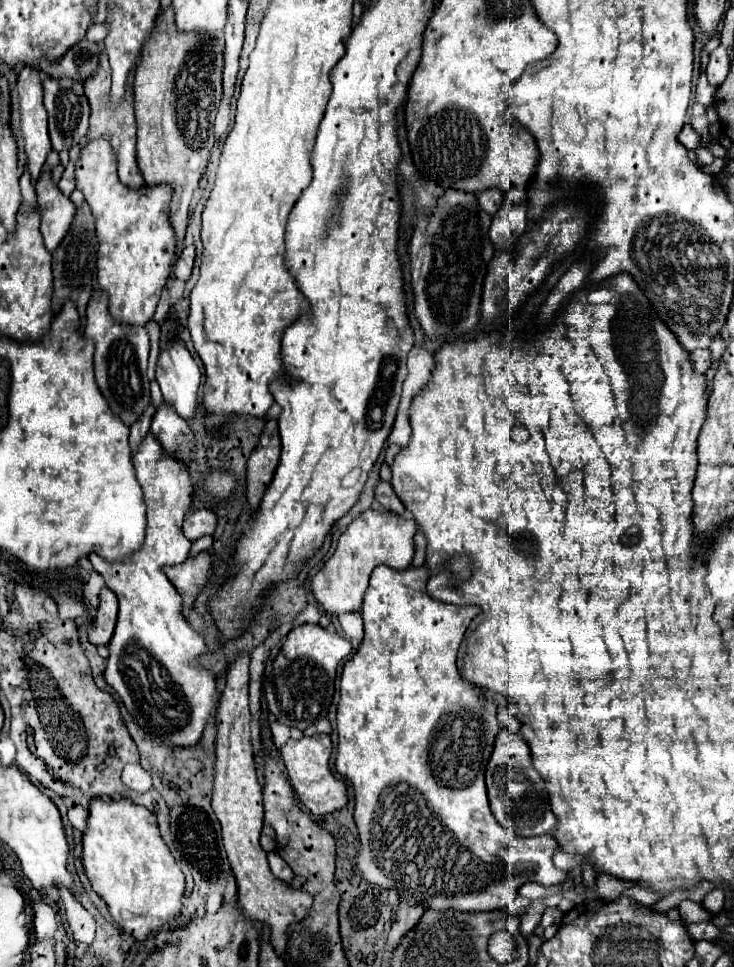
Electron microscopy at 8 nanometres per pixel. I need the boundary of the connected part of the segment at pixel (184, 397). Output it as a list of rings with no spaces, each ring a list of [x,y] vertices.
[[[170,344],[166,352],[160,352],[156,380],[164,394],[164,400],[174,406],[176,414],[184,420],[194,420],[198,402],[196,392],[200,388],[200,372],[192,354],[182,344]]]

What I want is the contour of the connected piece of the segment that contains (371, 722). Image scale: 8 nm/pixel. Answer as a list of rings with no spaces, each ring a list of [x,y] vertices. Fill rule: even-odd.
[[[378,566],[372,572],[370,586],[364,596],[364,640],[358,652],[344,664],[342,678],[340,678],[340,702],[338,702],[338,754],[336,754],[336,772],[350,782],[356,796],[356,808],[354,808],[354,822],[360,834],[360,850],[356,854],[356,868],[360,870],[362,878],[378,886],[382,890],[396,890],[400,900],[406,900],[410,904],[422,904],[426,910],[460,910],[460,912],[486,912],[486,910],[498,910],[514,902],[518,896],[518,888],[526,882],[538,882],[542,886],[558,886],[562,880],[566,880],[566,872],[558,870],[552,864],[552,854],[556,852],[556,844],[552,836],[534,836],[534,838],[520,838],[512,830],[506,830],[500,826],[488,806],[486,786],[484,786],[484,770],[486,760],[490,758],[490,748],[494,746],[494,736],[500,730],[500,724],[496,720],[496,704],[490,700],[480,698],[478,688],[470,688],[466,680],[460,678],[456,670],[456,654],[460,648],[460,642],[464,638],[466,628],[470,626],[472,618],[480,612],[478,606],[456,606],[446,604],[440,600],[432,600],[426,594],[426,580],[428,570],[426,568],[408,568],[408,570],[392,570],[388,566]]]

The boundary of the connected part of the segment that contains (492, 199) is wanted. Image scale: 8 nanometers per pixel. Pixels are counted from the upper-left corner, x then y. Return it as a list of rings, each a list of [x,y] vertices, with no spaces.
[[[490,188],[490,190],[478,194],[478,204],[480,204],[480,208],[482,208],[484,212],[488,212],[490,216],[498,212],[498,208],[502,206],[502,202],[504,202],[504,194],[498,192],[496,188]]]

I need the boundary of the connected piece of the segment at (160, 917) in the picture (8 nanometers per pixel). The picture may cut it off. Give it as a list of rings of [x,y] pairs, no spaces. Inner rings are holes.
[[[92,800],[84,832],[82,864],[92,888],[104,898],[118,926],[134,940],[144,942],[182,910],[184,874],[160,838],[156,816],[130,800]]]

